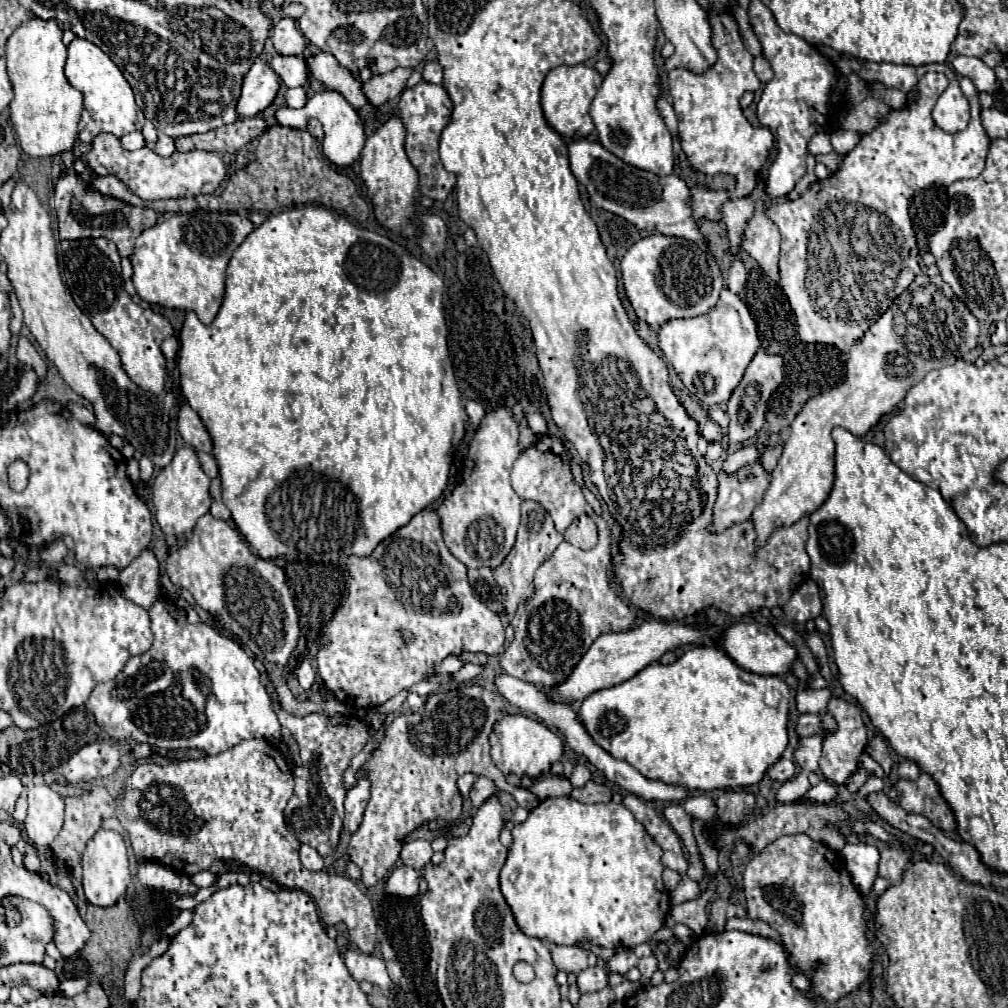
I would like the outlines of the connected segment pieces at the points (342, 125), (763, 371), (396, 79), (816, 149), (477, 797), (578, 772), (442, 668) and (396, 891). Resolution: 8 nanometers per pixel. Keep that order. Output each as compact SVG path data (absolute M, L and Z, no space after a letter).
M323 89L313 97L309 97L305 111L307 111L307 117L315 117L323 123L323 129L325 129L323 153L329 157L329 161L337 167L351 167L359 159L367 139L363 131L363 119L357 115L357 111L347 103L347 99L341 93L329 91L329 89Z
M757 351L755 357L751 359L749 367L745 369L741 383L737 385L731 399L727 401L727 415L729 415L727 437L729 437L731 445L741 445L741 443L757 437L757 433L765 425L767 399L779 387L779 381L783 381L783 359L781 359L781 355L769 355L765 351Z
M397 67L389 73L383 75L373 75L371 81L363 83L363 91L367 95L367 99L371 101L371 105L381 107L383 103L387 103L389 99L395 99L397 95L403 93L405 83L409 79L413 71L405 69L405 67Z
M817 133L811 143L809 143L809 153L813 157L817 155L823 155L823 153L831 153L831 141L829 141L829 135L827 133Z
M477 777L477 781L473 783L473 789L471 789L471 801L475 807L483 805L483 801L487 801L487 797L491 797L495 793L495 783L487 777Z
M577 765L575 769L573 769L573 775L571 775L571 785L573 787L583 787L587 781L591 779L591 773L589 773L589 769L585 767L585 765Z
M451 655L451 657L447 657L445 661L441 661L441 665L439 665L439 675L441 675L441 673L453 675L453 673L457 673L463 665L465 665L465 661L463 661L459 655Z
M397 867L387 883L385 883L385 893L393 897L415 897L419 893L419 873L411 867Z

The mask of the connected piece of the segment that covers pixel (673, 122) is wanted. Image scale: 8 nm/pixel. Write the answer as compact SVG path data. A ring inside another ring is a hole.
M661 97L659 99L659 111L663 113L663 119L665 119L665 125L667 125L667 129L671 131L671 135L673 137L677 137L679 139L679 131L677 131L677 117L675 117L675 111L673 111L673 107Z

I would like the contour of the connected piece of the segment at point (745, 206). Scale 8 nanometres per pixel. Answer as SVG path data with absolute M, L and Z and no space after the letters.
M751 197L727 201L727 205L723 205L723 223L727 225L727 235L733 253L739 251L741 235L743 229L747 227L747 221L753 217L753 209L755 209L755 201Z

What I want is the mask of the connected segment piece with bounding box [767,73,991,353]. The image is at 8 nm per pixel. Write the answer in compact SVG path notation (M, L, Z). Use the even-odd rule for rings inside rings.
M927 73L921 77L917 85L919 99L905 109L889 113L877 129L863 135L859 145L845 155L843 165L833 175L813 183L811 189L799 199L775 203L767 209L767 215L781 229L781 287L795 313L797 333L803 343L835 345L839 351L849 353L849 349L863 337L863 333L921 273L917 263L919 251L915 243L915 231L909 219L909 203L913 195L933 185L949 187L955 181L981 175L991 141L979 117L979 93L969 79L959 79L961 91L965 93L971 107L971 119L967 129L951 135L939 129L931 117L935 101L947 89L947 85L949 79L943 73ZM827 241L831 245L833 259L827 259Z

